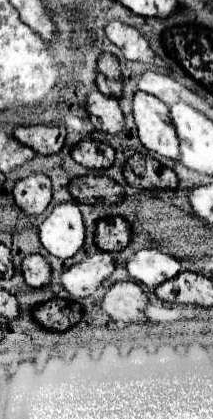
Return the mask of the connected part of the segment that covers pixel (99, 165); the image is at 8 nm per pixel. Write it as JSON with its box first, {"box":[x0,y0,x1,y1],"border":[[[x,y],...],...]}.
{"box":[71,140,115,170],"border":[[[85,140],[81,144],[77,144],[71,152],[73,160],[89,170],[105,170],[111,168],[115,162],[115,152],[109,144],[101,144],[101,142],[93,142],[93,140]]]}

